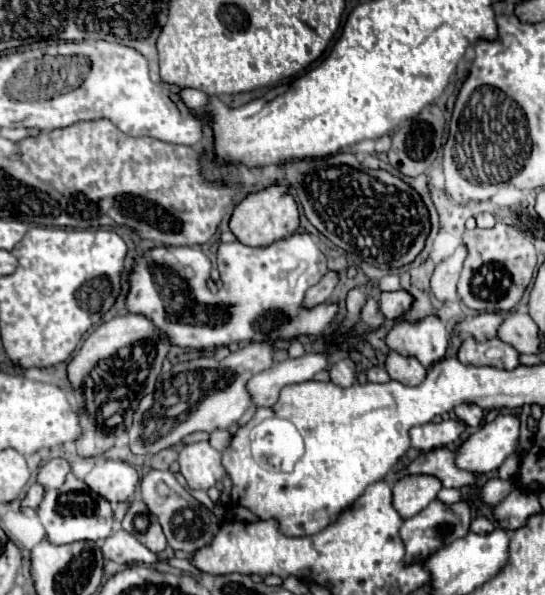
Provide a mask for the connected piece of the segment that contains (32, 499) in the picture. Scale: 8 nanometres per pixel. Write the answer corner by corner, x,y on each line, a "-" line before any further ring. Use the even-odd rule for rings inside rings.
33,484
29,490
27,490
27,496
23,498
21,506
29,506
29,508
37,508
43,500
43,494
45,494
45,488
41,484

